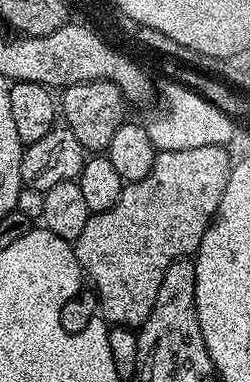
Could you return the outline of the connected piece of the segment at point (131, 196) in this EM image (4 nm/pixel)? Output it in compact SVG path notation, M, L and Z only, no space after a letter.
M220 145L199 146L195 149L186 150L168 150L167 152L159 151L152 162L152 170L148 170L148 178L140 178L140 182L135 184L126 184L123 187L120 198L112 210L95 212L90 215L88 222L84 222L84 230L80 230L80 238L73 241L74 252L78 255L78 264L82 267L85 279L94 283L94 288L98 291L98 308L103 320L107 325L122 325L126 328L137 329L152 314L152 306L156 302L156 294L160 290L160 282L164 282L164 270L172 266L172 262L179 258L190 258L197 253L200 242L204 234L210 229L214 215L218 213L220 198L224 198L224 186L228 186L228 178L232 167L232 159L226 153L227 149Z

